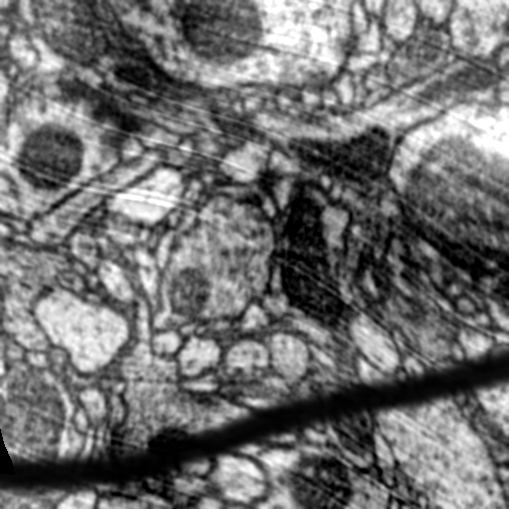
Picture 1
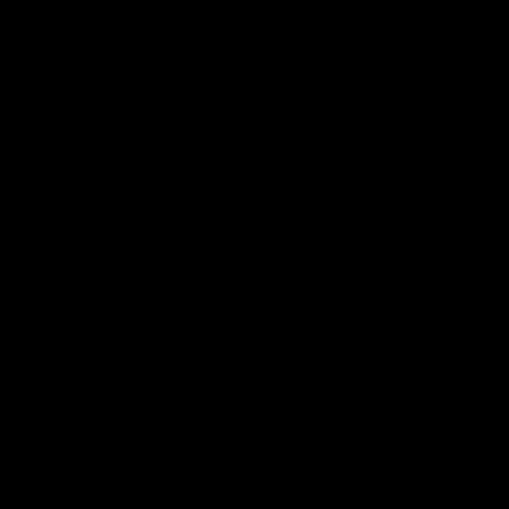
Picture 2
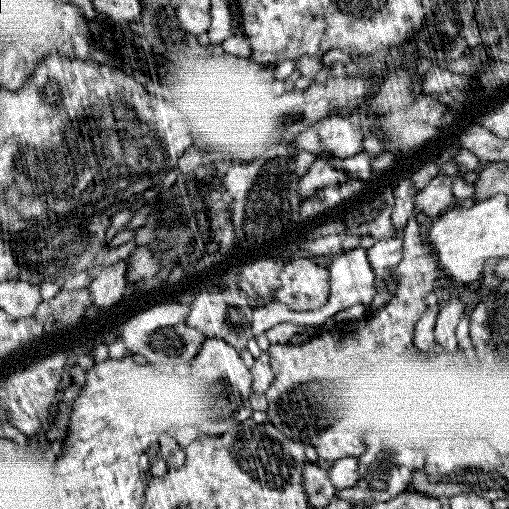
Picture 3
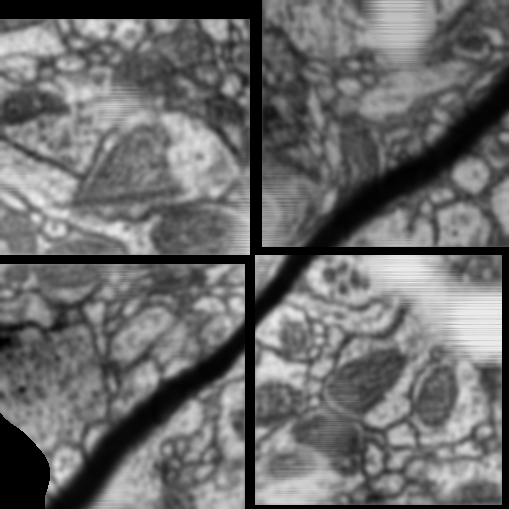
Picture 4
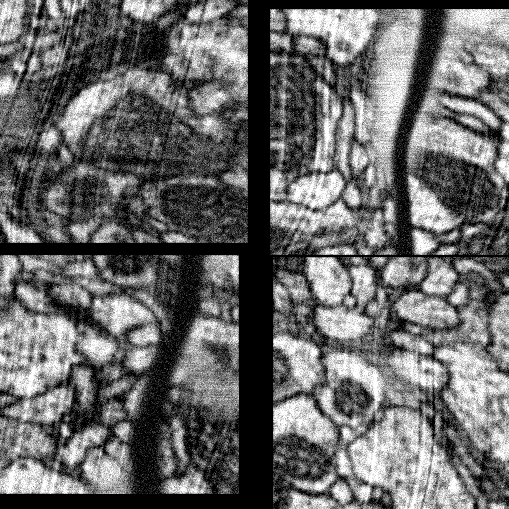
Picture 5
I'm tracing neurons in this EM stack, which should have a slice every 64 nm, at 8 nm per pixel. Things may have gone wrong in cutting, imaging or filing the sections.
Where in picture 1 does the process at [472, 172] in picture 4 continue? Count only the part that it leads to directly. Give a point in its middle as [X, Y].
[115, 282]

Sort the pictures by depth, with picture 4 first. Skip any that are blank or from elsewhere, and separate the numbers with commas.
4, 5, 3, 1

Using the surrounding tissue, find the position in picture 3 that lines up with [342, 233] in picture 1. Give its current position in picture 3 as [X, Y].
[229, 195]

